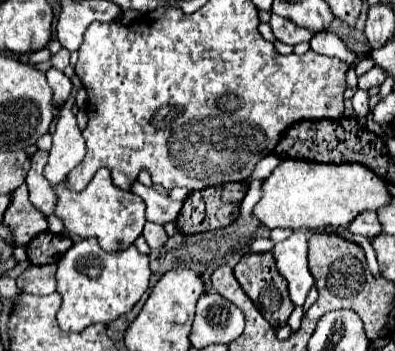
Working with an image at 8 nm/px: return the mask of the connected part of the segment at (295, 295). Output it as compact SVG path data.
M297 229L293 235L275 245L273 257L277 263L277 271L289 283L289 297L291 301L301 307L309 289L313 287L315 279L307 267L307 235L305 231Z

